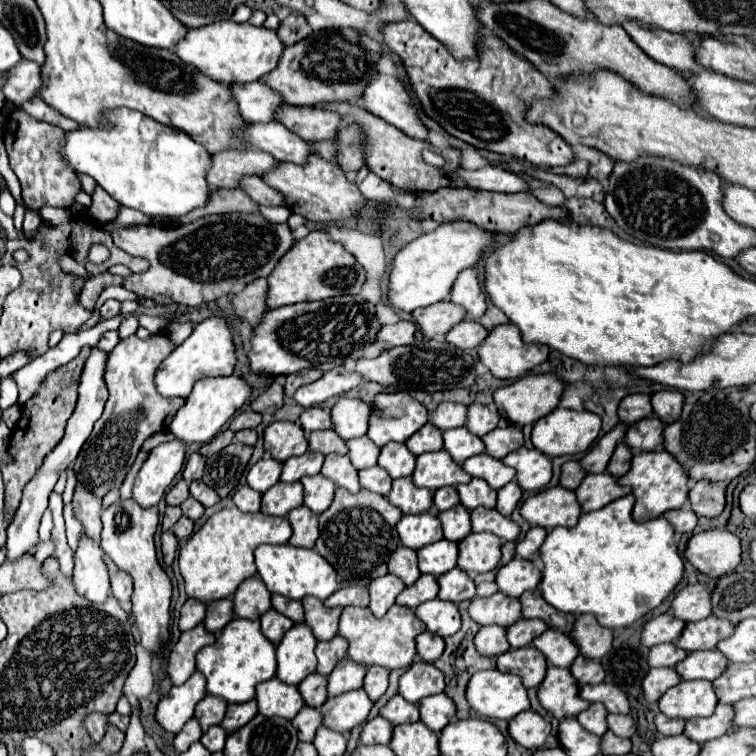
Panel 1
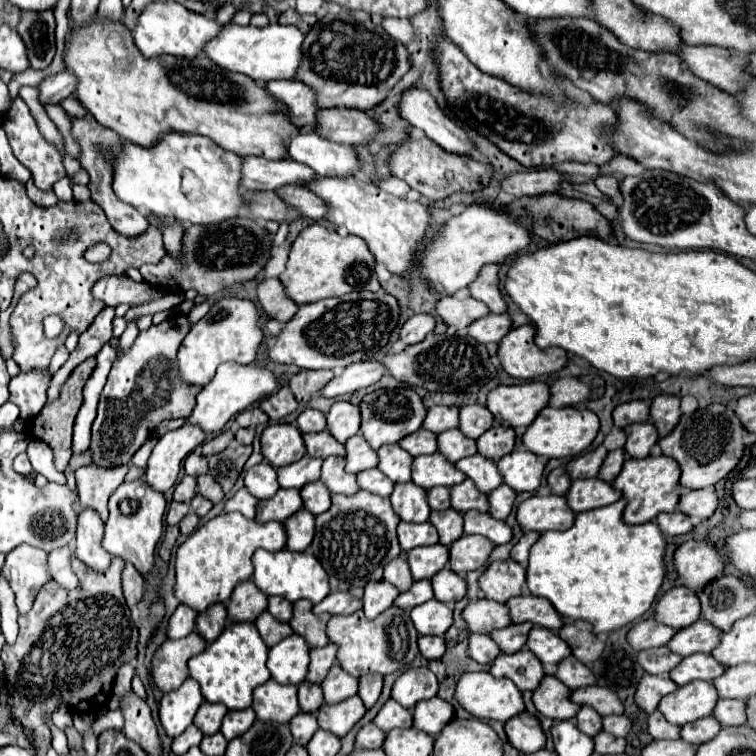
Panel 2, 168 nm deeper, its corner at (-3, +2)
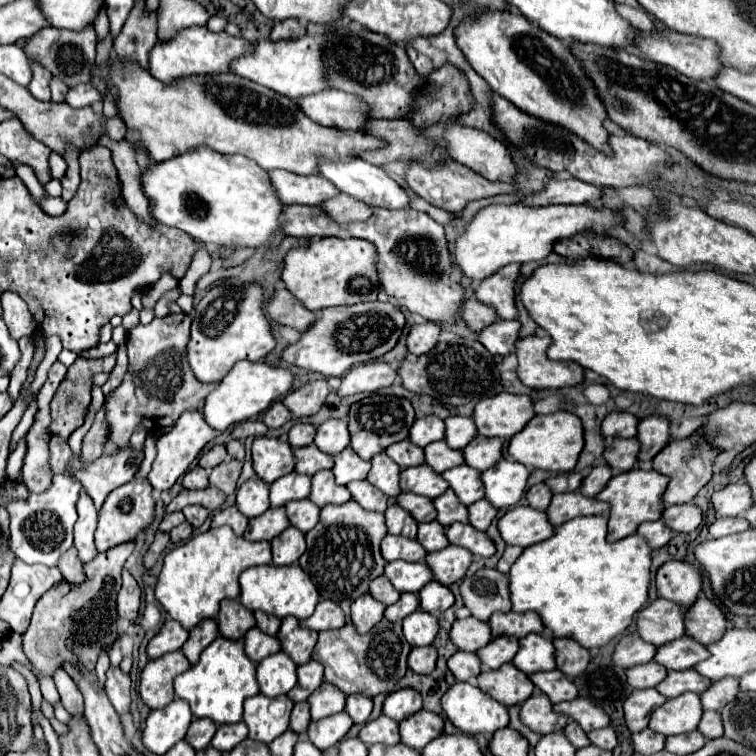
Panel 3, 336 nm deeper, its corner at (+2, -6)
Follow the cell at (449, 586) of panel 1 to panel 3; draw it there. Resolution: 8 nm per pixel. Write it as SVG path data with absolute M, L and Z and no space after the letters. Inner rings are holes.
M432 580L428 582L420 592L420 608L424 612L430 612L430 614L440 614L444 610L448 610L452 604L454 604L454 594L448 586L440 584L438 580Z

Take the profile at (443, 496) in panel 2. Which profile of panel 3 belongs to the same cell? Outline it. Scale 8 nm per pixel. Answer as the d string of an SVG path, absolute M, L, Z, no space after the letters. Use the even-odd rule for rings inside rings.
M402 492L396 502L408 510L416 522L432 522L436 520L436 508L434 508L434 502L426 496L418 496L418 494L408 494L408 492Z

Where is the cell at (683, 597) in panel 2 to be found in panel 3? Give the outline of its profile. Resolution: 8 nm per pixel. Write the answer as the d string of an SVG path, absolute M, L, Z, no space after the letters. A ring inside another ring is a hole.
M658 598L638 614L638 632L640 636L654 644L662 646L680 636L684 636L684 618L688 614L686 606L680 606L672 600Z

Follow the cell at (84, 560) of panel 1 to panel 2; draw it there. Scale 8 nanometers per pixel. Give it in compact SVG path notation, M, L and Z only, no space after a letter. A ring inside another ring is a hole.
M83 508L77 524L75 556L97 572L105 572L111 562L111 556L101 546L101 538L103 538L103 522L99 514L95 510Z

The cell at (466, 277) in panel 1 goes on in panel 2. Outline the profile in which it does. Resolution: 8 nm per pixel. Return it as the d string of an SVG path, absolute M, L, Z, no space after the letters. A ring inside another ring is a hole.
M499 264L483 266L477 280L469 286L469 294L475 300L485 302L495 314L507 312L507 302L503 300L503 294L499 290Z

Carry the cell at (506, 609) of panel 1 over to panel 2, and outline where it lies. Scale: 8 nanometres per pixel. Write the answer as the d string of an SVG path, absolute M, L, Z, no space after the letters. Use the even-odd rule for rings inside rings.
M477 600L463 610L463 620L471 634L491 634L497 628L509 626L509 610L493 600Z

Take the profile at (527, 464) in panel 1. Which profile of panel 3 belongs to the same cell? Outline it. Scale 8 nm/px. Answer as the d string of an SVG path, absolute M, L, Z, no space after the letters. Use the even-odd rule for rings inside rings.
M502 458L496 466L482 472L486 500L490 500L496 508L516 506L524 496L528 476L530 470L524 464Z

